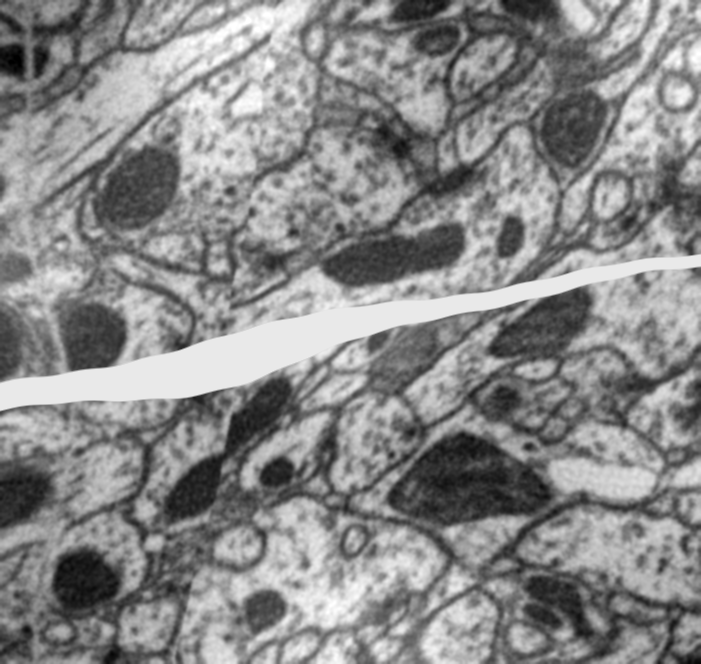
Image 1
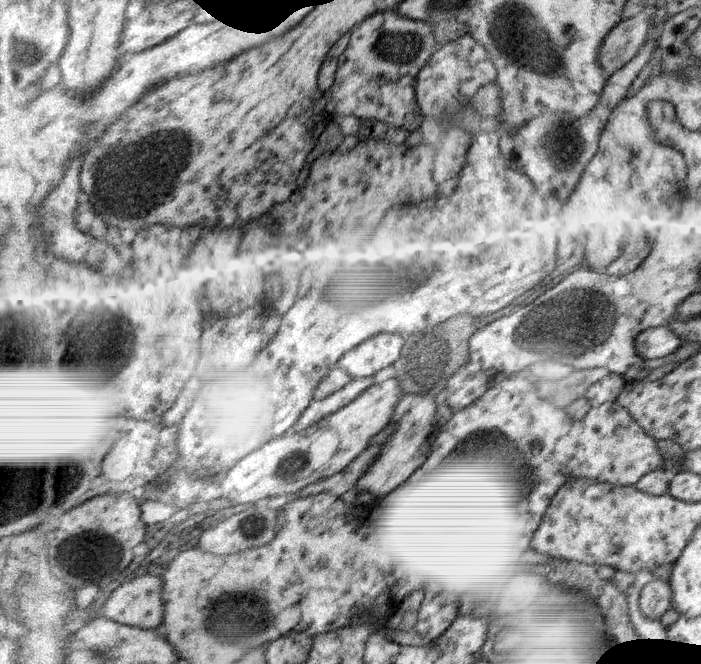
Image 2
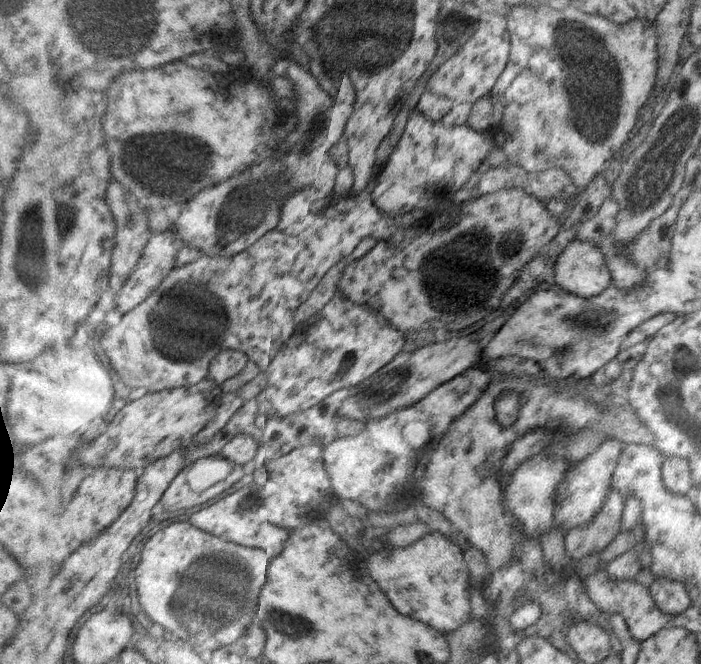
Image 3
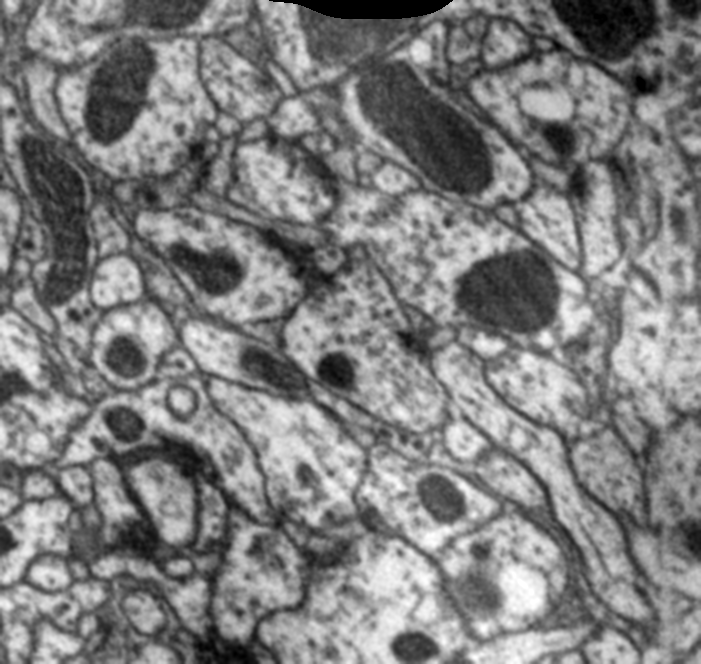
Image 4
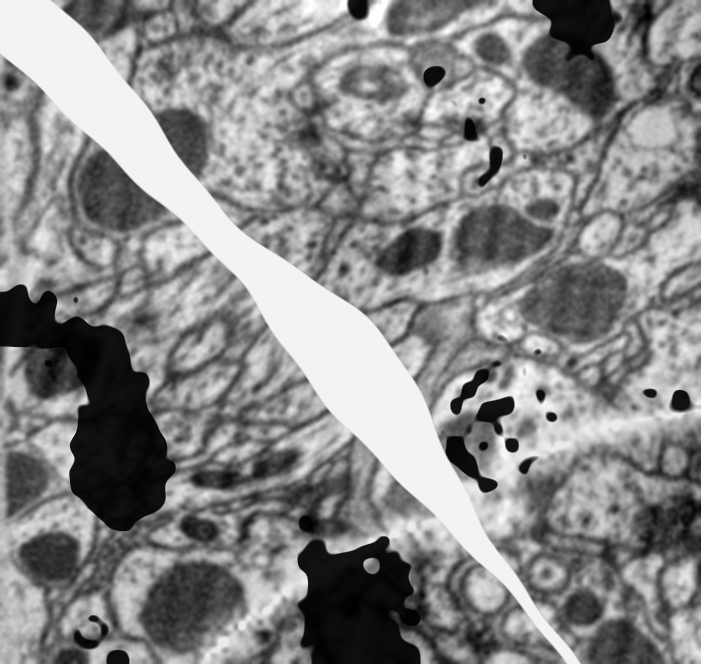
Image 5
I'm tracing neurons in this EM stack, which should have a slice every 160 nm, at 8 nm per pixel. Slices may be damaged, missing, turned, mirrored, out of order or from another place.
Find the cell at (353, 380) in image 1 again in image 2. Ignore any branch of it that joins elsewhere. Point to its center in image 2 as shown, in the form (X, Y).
(319, 411)

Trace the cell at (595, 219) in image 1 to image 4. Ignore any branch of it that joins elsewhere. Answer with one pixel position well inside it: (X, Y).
(116, 281)

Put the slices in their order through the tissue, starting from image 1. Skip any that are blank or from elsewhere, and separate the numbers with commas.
1, 2, 5, 3, 4

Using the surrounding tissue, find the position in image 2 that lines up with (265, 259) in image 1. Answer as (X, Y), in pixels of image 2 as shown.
(263, 300)

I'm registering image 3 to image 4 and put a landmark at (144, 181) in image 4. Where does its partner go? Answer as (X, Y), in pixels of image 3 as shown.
(557, 174)

